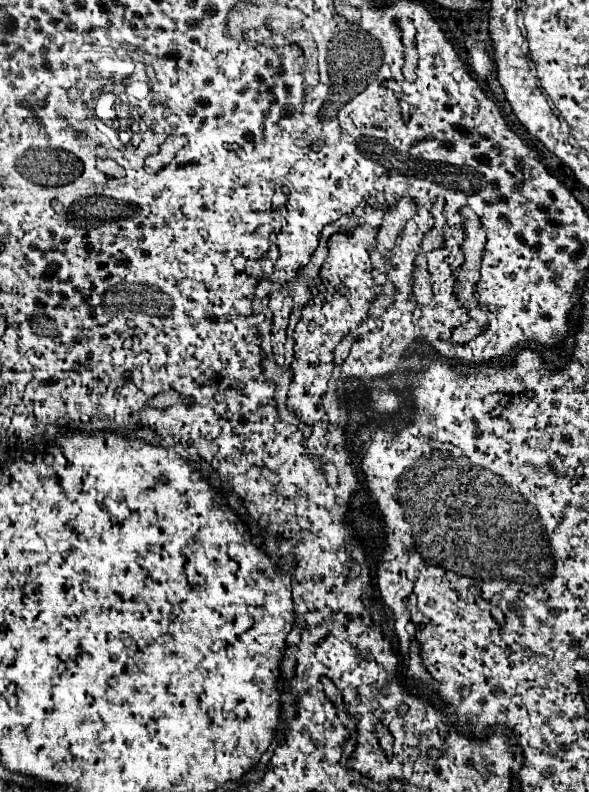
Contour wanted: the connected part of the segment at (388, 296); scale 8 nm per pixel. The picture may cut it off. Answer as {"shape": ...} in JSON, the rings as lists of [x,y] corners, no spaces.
{"shape":[[[387,282],[383,286],[381,295],[377,296],[372,303],[369,314],[373,318],[379,319],[381,315],[388,309],[393,302],[393,295],[395,294],[394,285],[391,282]]]}

